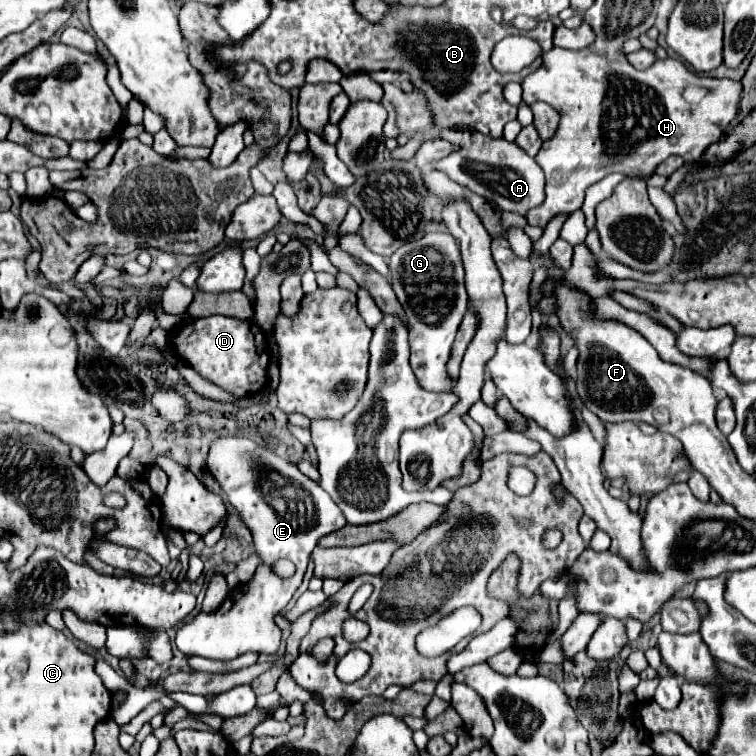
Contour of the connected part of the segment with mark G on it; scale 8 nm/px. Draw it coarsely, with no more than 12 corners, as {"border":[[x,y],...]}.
{"border":[[428,232],[390,256],[410,364],[450,392],[446,362],[468,310],[460,246]]}

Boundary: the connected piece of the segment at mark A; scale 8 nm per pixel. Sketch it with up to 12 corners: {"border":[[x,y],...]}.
{"border":[[468,128],[430,164],[504,212],[542,204],[542,168]]}

